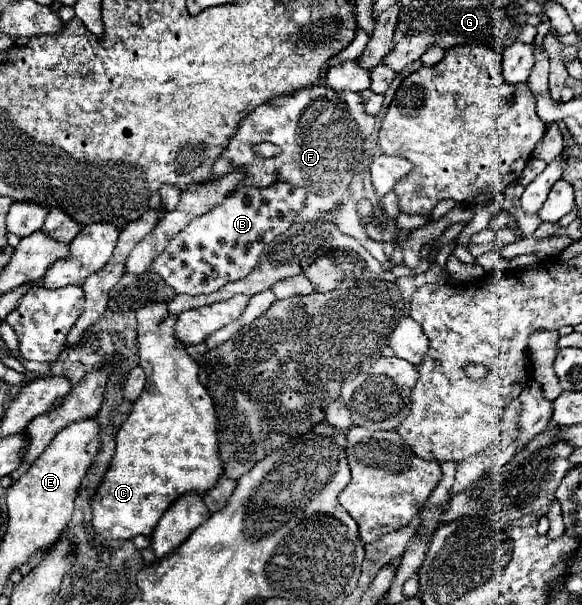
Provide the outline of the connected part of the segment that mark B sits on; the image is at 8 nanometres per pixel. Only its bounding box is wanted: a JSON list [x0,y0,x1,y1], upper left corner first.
[151,182,305,294]

